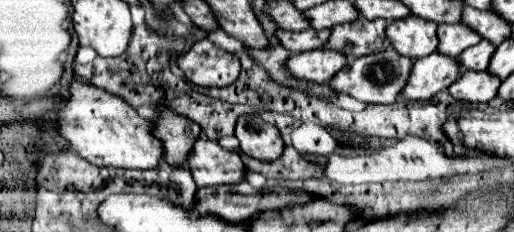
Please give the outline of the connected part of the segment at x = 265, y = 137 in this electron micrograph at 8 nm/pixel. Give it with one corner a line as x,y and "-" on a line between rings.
261,112
241,114
237,118
235,136
241,142
241,152
251,158
273,162
283,156
285,144
279,128
275,126
275,122
267,122

